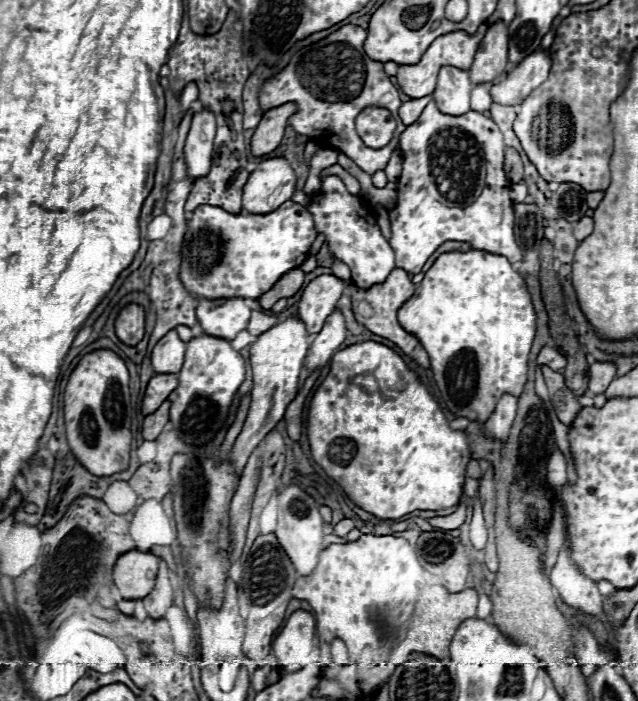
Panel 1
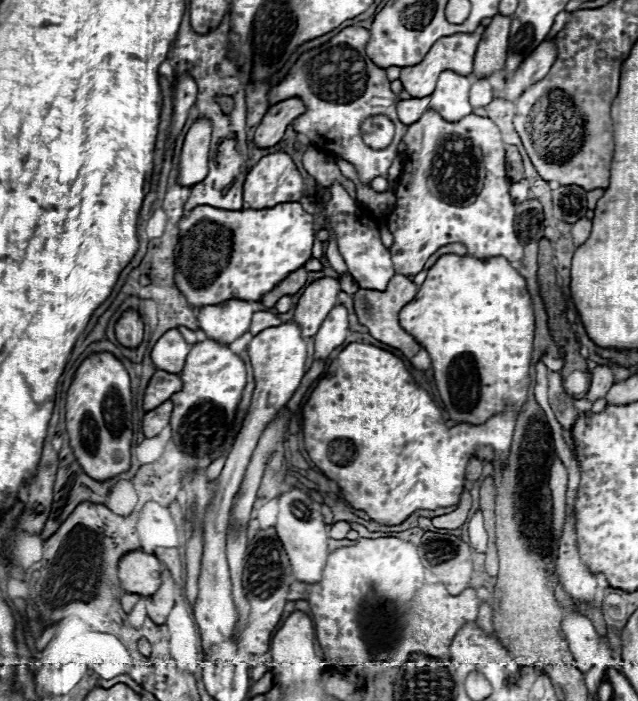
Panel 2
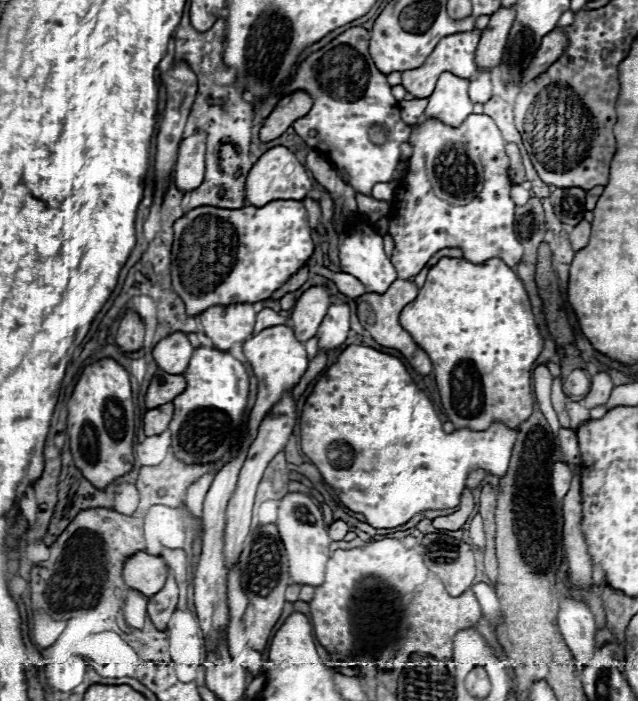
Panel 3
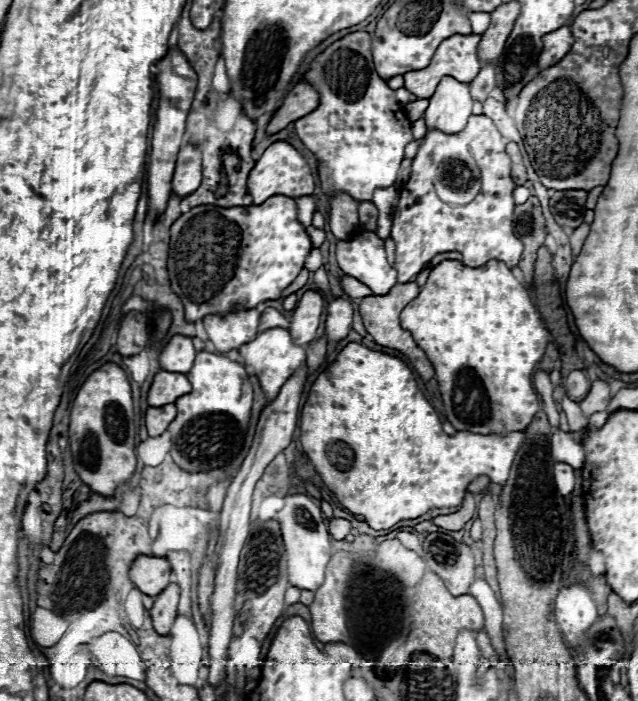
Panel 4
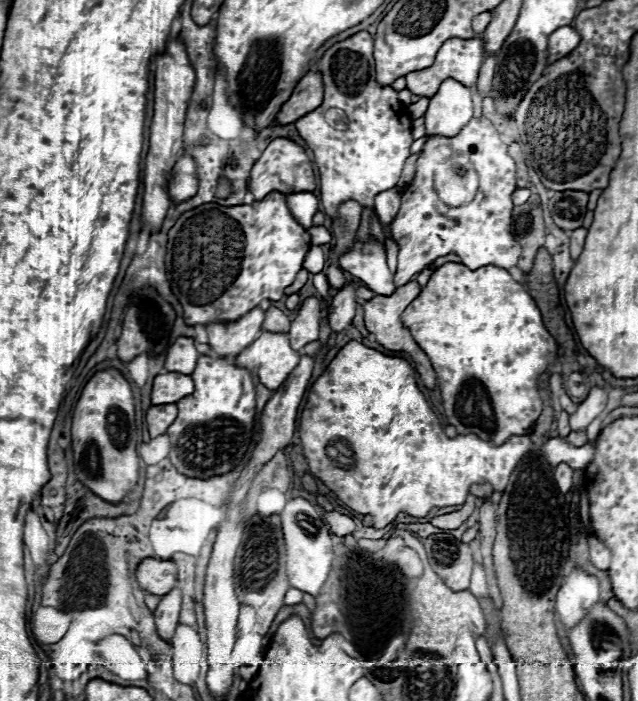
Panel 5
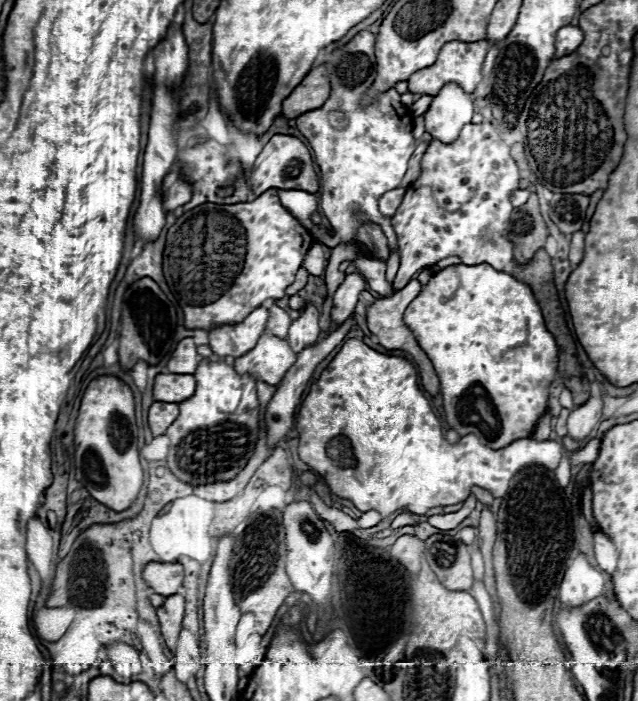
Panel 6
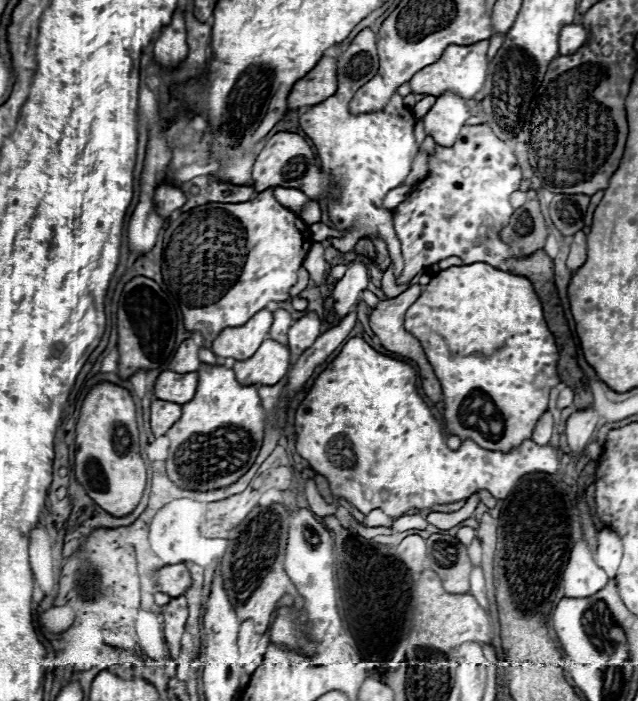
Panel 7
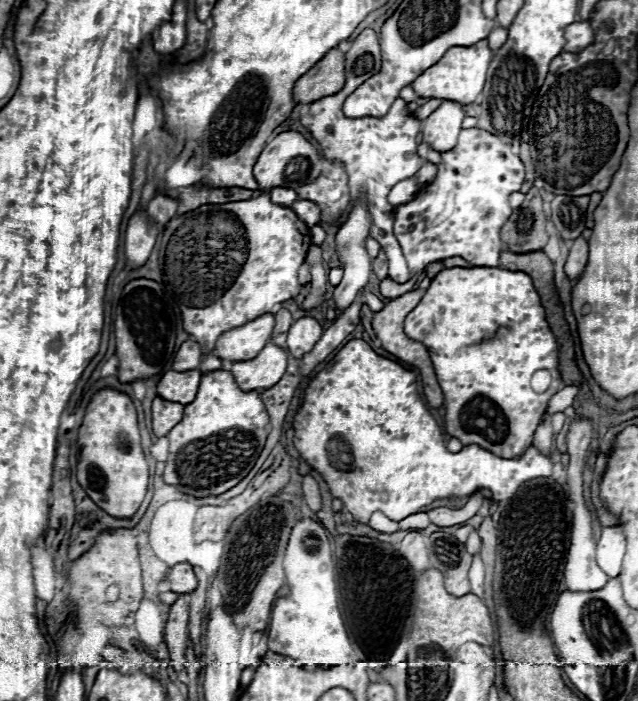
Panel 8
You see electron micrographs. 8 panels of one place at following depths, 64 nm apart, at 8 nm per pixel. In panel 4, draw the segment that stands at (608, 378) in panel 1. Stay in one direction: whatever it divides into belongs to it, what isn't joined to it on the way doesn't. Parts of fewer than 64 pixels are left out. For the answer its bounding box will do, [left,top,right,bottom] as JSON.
[580,380,610,418]

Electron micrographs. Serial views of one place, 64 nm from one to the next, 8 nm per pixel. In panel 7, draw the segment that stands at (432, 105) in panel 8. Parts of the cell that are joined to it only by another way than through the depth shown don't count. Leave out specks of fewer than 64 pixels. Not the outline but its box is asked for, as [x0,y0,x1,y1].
[412,96,436,120]

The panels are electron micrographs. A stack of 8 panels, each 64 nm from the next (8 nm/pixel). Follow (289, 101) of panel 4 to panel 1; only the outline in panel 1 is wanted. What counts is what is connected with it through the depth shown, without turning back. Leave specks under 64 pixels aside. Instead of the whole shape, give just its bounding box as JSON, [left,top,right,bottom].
[250,102,298,156]

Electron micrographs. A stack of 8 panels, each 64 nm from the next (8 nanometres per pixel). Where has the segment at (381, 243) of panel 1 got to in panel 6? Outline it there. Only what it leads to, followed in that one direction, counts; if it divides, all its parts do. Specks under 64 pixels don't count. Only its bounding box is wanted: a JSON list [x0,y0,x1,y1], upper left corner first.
[340,256,392,296]

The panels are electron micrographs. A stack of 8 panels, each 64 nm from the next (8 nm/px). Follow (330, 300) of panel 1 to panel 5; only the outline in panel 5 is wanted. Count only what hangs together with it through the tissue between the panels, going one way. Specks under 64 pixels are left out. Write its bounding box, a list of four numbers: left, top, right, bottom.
[288,298,320,350]

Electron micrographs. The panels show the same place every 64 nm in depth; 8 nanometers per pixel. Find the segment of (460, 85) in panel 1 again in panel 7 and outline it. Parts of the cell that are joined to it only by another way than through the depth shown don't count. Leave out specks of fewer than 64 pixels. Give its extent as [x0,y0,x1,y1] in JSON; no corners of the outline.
[422,92,470,148]

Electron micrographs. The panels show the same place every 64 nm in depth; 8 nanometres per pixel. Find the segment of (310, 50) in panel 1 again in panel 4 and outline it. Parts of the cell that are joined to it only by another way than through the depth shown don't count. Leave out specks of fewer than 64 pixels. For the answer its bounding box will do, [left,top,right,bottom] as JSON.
[294,32,414,202]

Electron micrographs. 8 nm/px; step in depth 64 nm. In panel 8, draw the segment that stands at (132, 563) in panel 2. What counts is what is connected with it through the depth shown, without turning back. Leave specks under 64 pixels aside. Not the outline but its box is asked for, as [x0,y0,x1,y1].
[166,562,198,594]

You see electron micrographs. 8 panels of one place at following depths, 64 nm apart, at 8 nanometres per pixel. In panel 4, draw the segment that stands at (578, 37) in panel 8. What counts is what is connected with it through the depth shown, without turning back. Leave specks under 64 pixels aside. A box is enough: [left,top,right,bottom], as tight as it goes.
[538,26,574,70]

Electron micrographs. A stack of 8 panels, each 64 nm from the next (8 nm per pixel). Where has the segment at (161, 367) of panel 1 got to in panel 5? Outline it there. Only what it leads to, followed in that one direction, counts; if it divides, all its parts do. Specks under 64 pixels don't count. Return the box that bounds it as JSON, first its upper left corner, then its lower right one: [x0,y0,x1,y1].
[166,338,198,374]

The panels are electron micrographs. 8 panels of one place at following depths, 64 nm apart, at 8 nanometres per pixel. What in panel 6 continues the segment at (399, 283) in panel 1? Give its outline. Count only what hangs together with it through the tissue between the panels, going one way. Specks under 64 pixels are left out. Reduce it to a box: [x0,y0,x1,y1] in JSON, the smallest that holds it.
[366,280,440,396]

